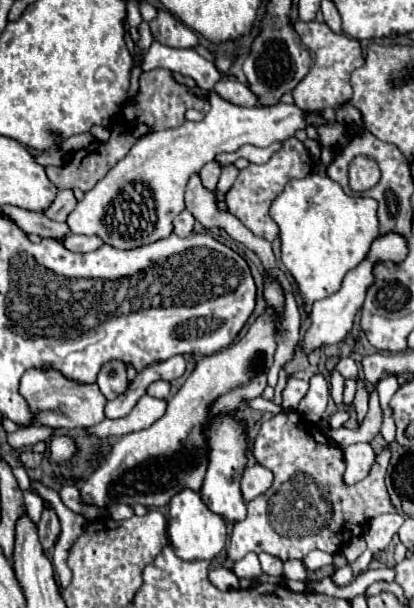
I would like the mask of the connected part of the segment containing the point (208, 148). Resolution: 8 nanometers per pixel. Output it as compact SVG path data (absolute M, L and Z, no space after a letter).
M211 94L211 110L205 114L201 122L185 122L177 128L159 130L153 134L147 134L137 144L131 146L129 154L121 158L89 192L85 192L83 200L77 204L77 208L69 214L67 224L73 234L83 236L99 236L105 244L119 248L119 250L133 250L151 242L157 242L161 238L167 238L173 232L173 218L185 208L183 194L189 178L197 174L207 162L211 162L221 152L235 152L243 144L253 146L269 146L273 142L285 142L291 136L295 136L297 130L305 130L307 126L329 126L331 122L321 112L309 112L295 104L275 104L275 106L253 106L243 108L235 106L227 100L223 100L217 94Z

